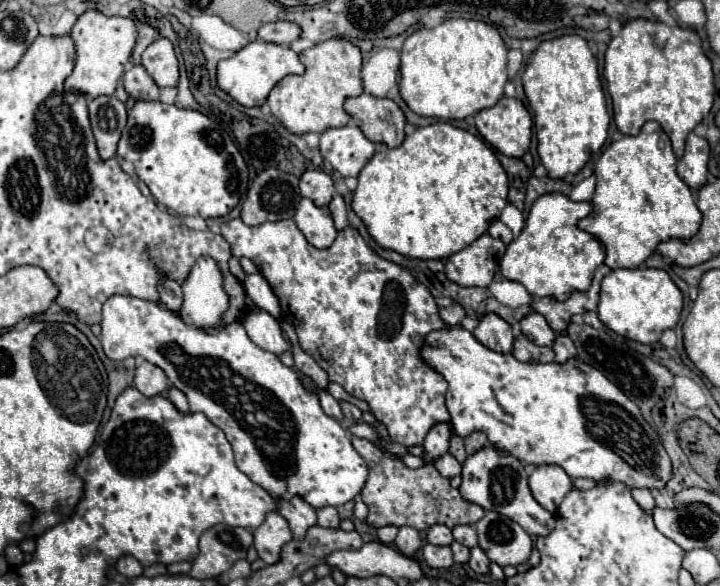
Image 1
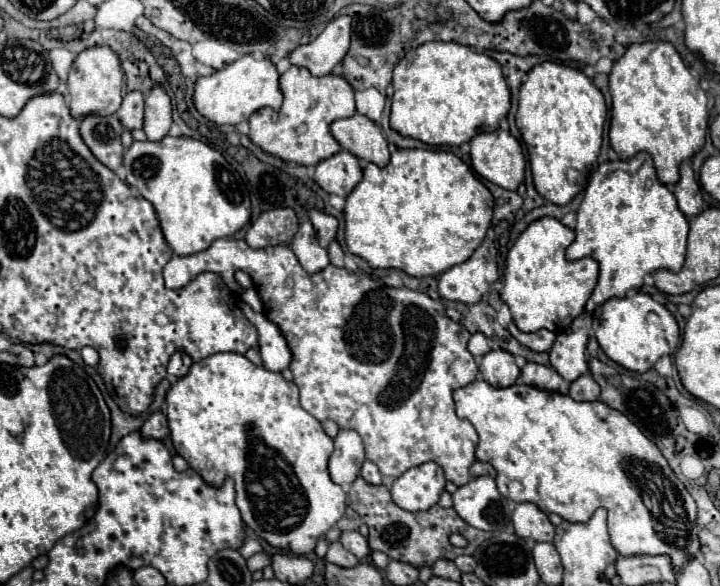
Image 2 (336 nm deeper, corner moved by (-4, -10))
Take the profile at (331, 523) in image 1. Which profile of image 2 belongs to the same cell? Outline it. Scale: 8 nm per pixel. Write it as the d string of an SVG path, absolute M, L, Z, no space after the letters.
M338 541L328 547L326 561L334 563L334 565L340 565L340 567L354 567L358 563L358 559L350 551L346 551Z

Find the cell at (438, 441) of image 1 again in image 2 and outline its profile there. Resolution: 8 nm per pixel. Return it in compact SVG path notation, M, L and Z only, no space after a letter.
M424 463L400 475L390 485L390 493L398 507L406 511L426 511L438 503L444 485L444 471L436 463Z

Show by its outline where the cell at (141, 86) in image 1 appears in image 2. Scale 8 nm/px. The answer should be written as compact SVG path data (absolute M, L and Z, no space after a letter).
M130 91L120 109L116 111L120 123L128 129L128 131L134 131L134 129L142 129L142 119L144 119L144 95L140 91Z

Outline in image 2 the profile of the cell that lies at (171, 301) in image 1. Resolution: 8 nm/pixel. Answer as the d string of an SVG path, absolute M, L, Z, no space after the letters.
M178 351L178 353L174 353L174 355L172 355L172 359L170 359L168 375L172 375L172 377L180 379L182 375L186 375L186 371L190 369L190 365L192 365L192 359L190 359L186 353Z

